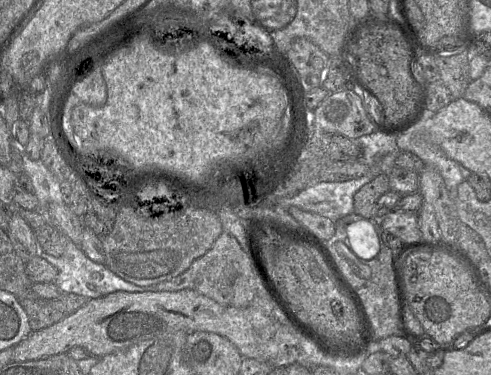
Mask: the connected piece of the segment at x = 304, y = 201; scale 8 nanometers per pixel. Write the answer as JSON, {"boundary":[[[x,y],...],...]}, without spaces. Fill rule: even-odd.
{"boundary":[[[373,175],[338,182],[317,182],[291,197],[277,197],[277,205],[287,209],[296,206],[301,210],[313,212],[332,221],[353,213],[353,197]]]}

